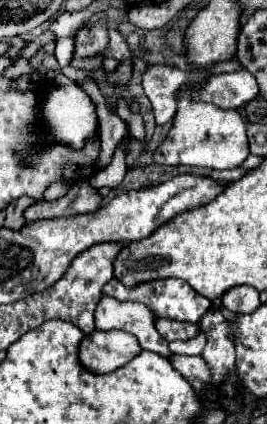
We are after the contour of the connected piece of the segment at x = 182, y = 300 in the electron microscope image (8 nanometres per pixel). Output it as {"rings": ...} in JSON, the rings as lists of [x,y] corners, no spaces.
{"rings":[[[112,279],[108,285],[104,285],[104,295],[112,295],[116,299],[130,299],[130,301],[140,301],[146,307],[150,307],[154,311],[156,317],[168,317],[168,319],[180,319],[180,321],[190,321],[190,323],[198,323],[200,317],[210,309],[212,301],[204,299],[202,295],[198,295],[186,281],[182,279],[162,279],[162,281],[152,281],[152,283],[144,283],[140,287],[134,289],[126,289],[124,285],[120,285],[120,281]]]}

